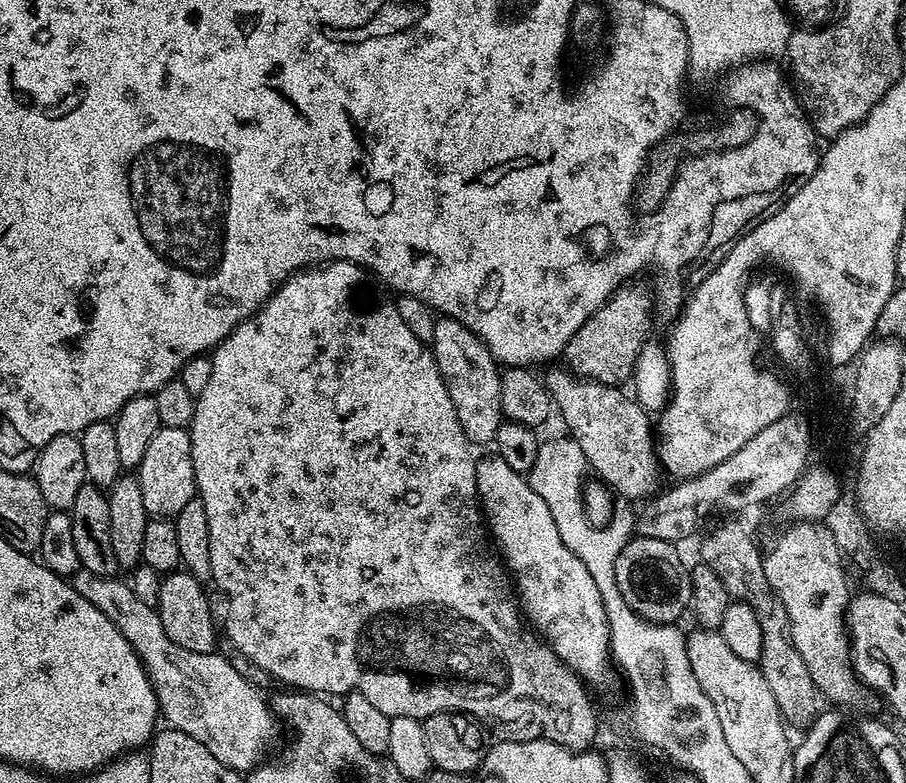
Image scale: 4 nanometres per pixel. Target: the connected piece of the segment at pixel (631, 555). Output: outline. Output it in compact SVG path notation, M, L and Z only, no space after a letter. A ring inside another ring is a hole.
M633 535L614 566L614 578L618 578L618 590L626 598L626 606L652 624L676 624L692 603L692 574L676 548L670 540Z

